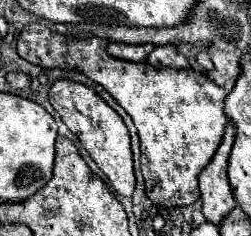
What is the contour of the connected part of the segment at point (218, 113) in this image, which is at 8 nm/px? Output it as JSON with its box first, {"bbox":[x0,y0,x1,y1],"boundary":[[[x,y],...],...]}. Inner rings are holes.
{"bbox":[18,23,228,207],"boundary":[[[30,23],[22,29],[18,37],[18,55],[26,59],[28,63],[40,65],[44,69],[78,69],[82,71],[88,79],[94,83],[102,85],[120,105],[122,109],[132,117],[138,135],[140,135],[140,147],[142,147],[142,175],[146,181],[146,195],[152,199],[156,205],[166,205],[166,207],[184,207],[192,205],[198,199],[198,173],[204,169],[204,165],[212,159],[216,153],[224,127],[228,123],[224,115],[224,99],[226,91],[218,87],[214,81],[206,77],[204,71],[196,69],[156,69],[148,63],[132,63],[124,59],[116,59],[106,51],[108,39],[100,37],[86,37],[86,39],[72,39],[66,35],[60,35],[40,23]]]}

